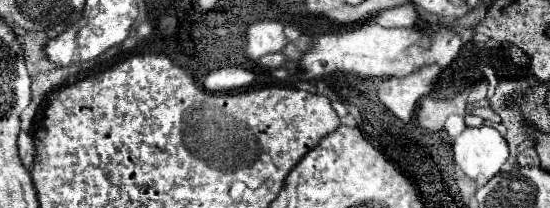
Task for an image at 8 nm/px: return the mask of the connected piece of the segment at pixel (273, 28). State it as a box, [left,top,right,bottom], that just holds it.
[245,21,287,59]

